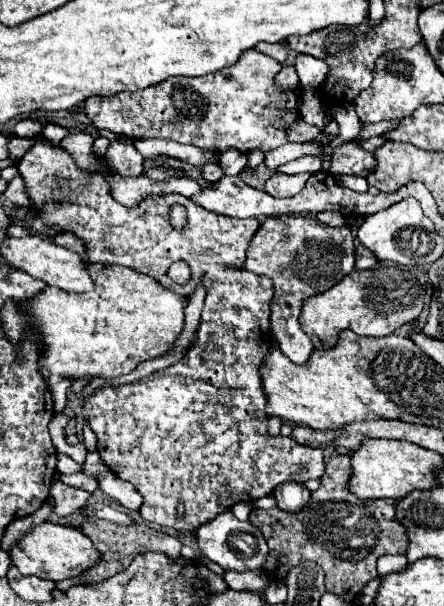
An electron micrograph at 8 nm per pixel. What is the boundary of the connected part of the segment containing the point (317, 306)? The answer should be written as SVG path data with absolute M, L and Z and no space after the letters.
M377 261L375 267L367 271L353 271L343 277L341 283L325 291L323 295L315 295L303 303L301 309L301 329L309 335L315 349L333 349L339 333L351 329L357 335L367 337L385 337L399 329L405 323L411 323L419 317L425 305L427 291L427 275L417 267L399 267L391 261Z

